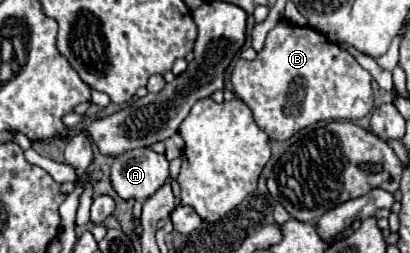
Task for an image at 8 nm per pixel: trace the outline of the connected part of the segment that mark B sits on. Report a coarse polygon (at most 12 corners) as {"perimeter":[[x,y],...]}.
{"perimeter":[[280,20],[234,94],[270,140],[374,106],[372,76]]}

